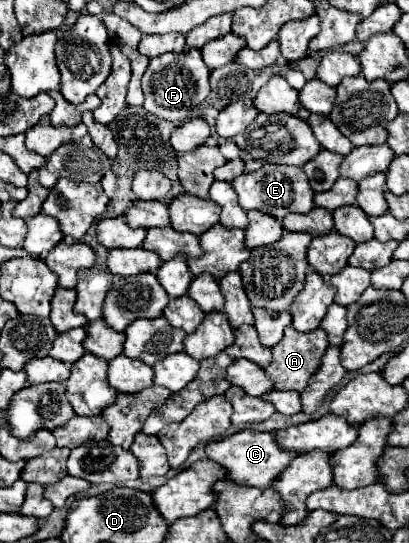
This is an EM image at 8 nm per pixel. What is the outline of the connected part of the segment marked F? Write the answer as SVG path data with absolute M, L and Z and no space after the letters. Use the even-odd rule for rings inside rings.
M191 48L185 52L165 52L163 56L155 56L149 62L147 72L143 74L143 92L145 104L143 108L163 120L183 122L191 116L199 114L199 106L209 96L209 74L211 70L201 60L201 50Z

